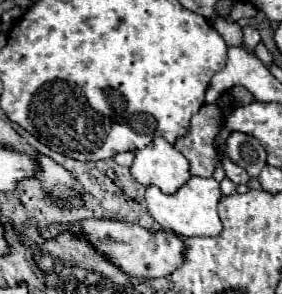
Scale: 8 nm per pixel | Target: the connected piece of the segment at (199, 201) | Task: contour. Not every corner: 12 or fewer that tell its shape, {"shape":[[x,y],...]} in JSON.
{"shape":[[189,178],[167,196],[147,186],[145,202],[163,230],[217,236],[215,178]]}

